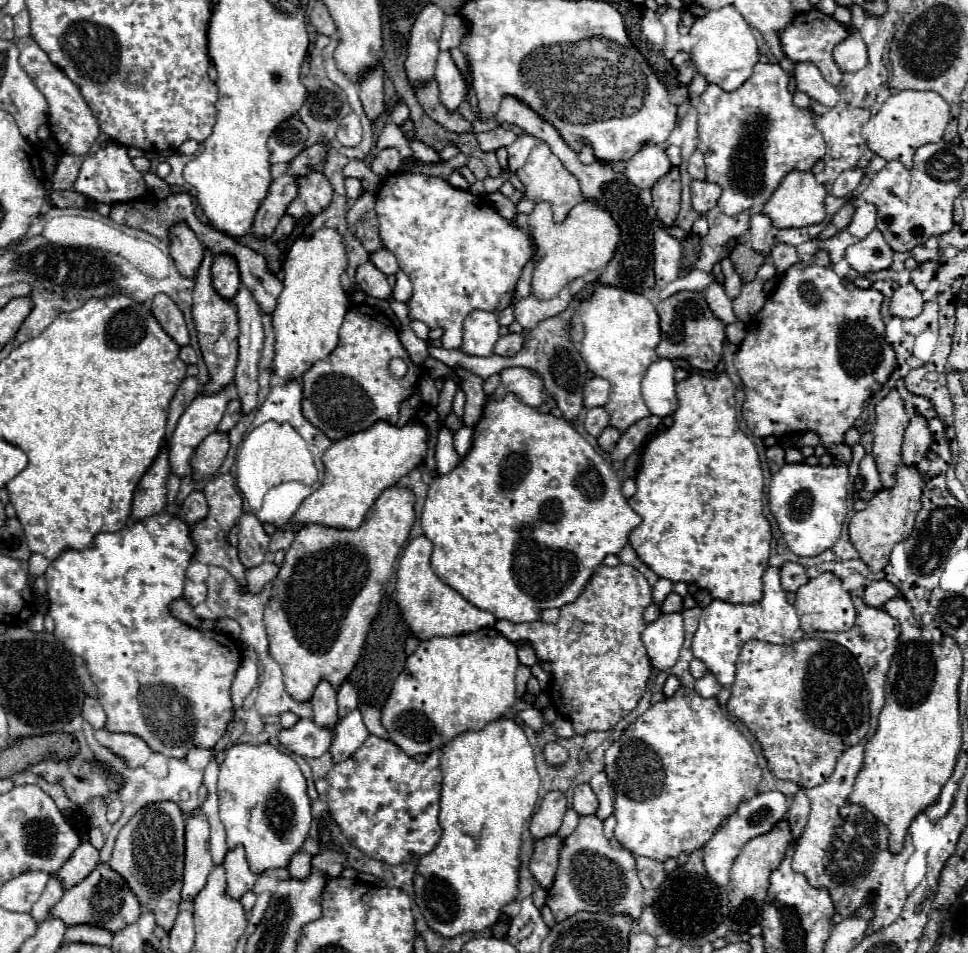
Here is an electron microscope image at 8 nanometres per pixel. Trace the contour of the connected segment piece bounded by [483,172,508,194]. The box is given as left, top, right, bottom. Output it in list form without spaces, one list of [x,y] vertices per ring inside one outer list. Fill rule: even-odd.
[[[502,172],[502,176],[496,178],[486,177],[483,181],[486,193],[491,194],[498,191],[502,184],[507,180],[508,174],[504,174],[504,172]]]

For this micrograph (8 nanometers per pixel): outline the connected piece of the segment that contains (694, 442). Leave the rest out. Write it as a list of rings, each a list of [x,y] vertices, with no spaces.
[[[698,372],[690,374],[690,378],[682,380],[676,384],[676,396],[678,396],[678,410],[674,412],[674,424],[654,436],[648,446],[644,448],[642,454],[642,464],[636,476],[636,494],[628,500],[632,510],[636,510],[642,516],[642,524],[630,534],[630,544],[634,546],[634,550],[640,554],[640,560],[646,562],[660,578],[668,578],[672,582],[688,582],[688,584],[698,584],[698,588],[704,588],[712,594],[712,598],[720,598],[726,602],[758,602],[760,594],[762,594],[762,574],[768,568],[768,554],[770,554],[770,524],[768,520],[762,516],[762,498],[764,498],[764,476],[762,476],[762,468],[760,468],[760,458],[756,452],[756,446],[752,444],[752,440],[740,430],[738,420],[736,420],[736,398],[734,398],[734,384],[732,380],[726,376],[726,372],[718,374],[716,378],[706,378]]]

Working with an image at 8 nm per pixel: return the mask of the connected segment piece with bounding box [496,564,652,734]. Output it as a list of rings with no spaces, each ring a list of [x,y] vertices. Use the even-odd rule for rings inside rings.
[[[602,564],[588,580],[582,594],[574,602],[560,608],[558,624],[544,624],[540,620],[514,624],[508,620],[498,620],[496,630],[514,644],[530,640],[538,660],[552,664],[552,684],[548,686],[548,696],[556,706],[556,712],[572,722],[576,734],[586,734],[592,730],[610,730],[636,708],[638,700],[646,692],[648,678],[652,676],[652,664],[640,640],[646,628],[642,614],[650,604],[652,588],[642,572],[628,564],[620,564],[616,568]]]

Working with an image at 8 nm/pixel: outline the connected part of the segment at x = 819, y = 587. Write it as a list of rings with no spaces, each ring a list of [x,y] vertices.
[[[824,572],[816,578],[810,578],[808,584],[798,588],[794,608],[798,612],[800,626],[804,632],[814,632],[814,630],[844,632],[854,626],[854,618],[856,618],[856,610],[850,594],[842,588],[842,582],[832,572]]]

